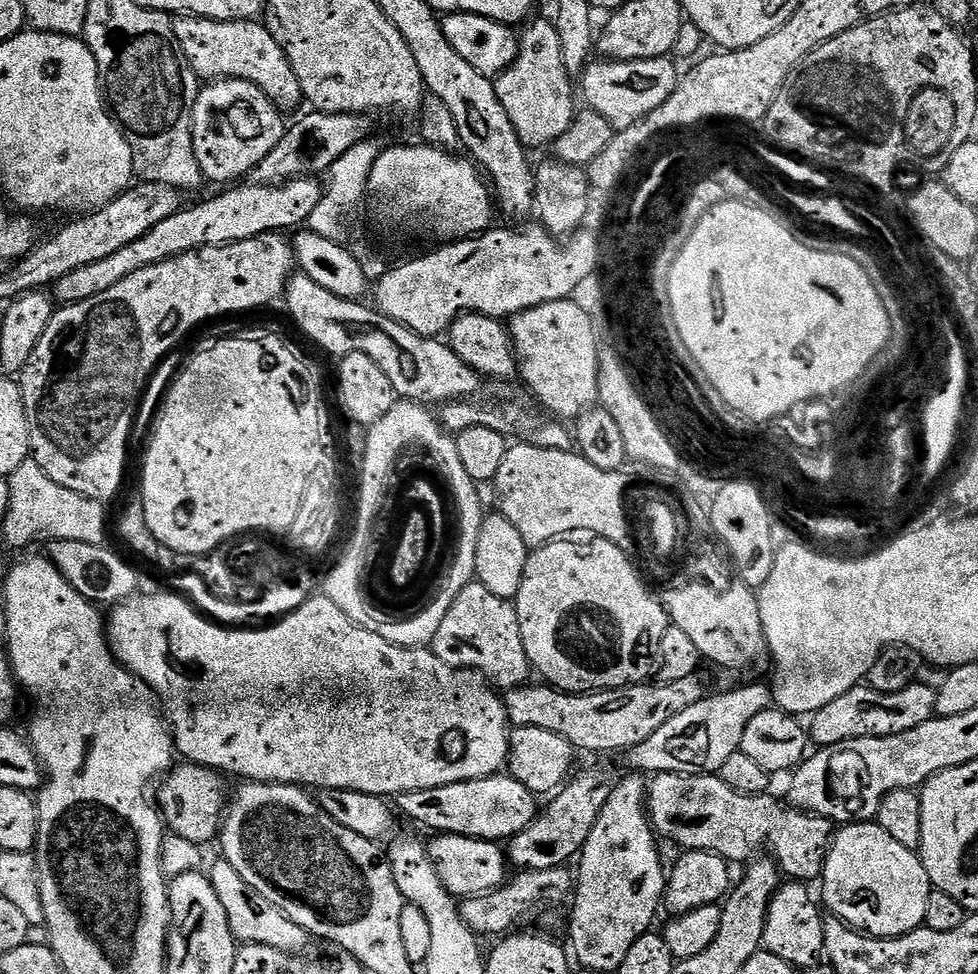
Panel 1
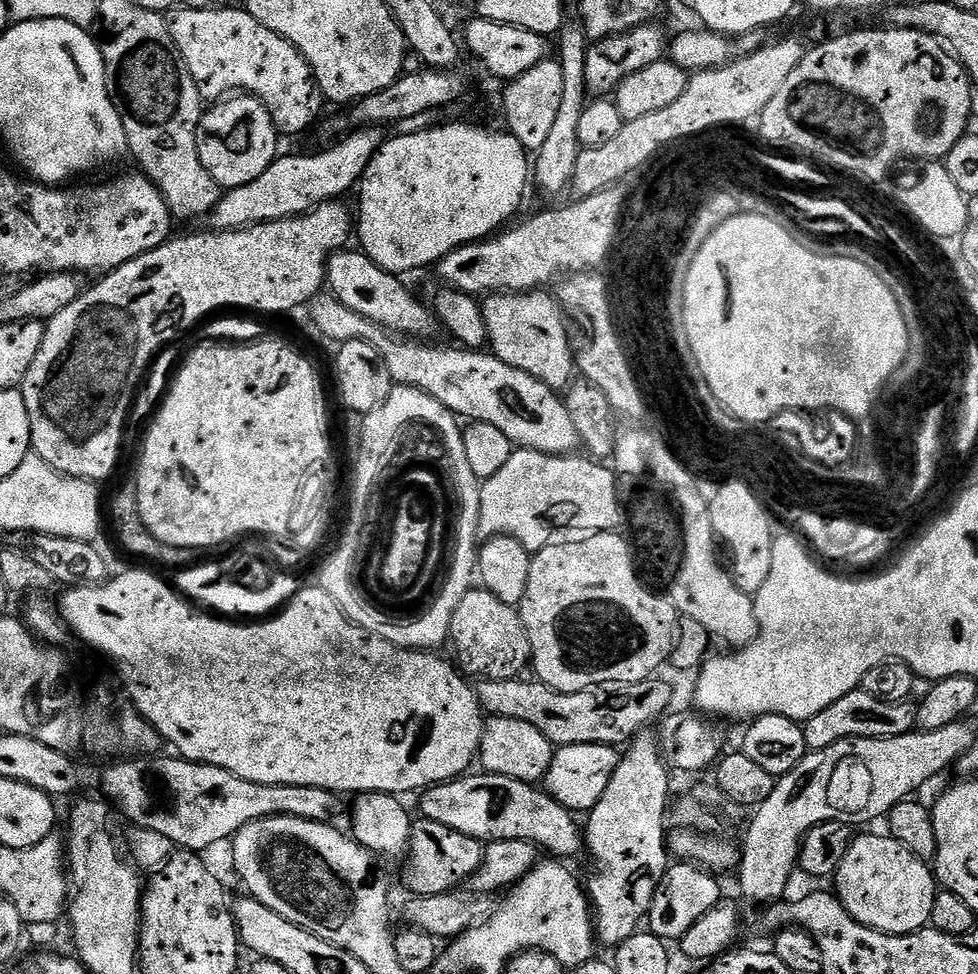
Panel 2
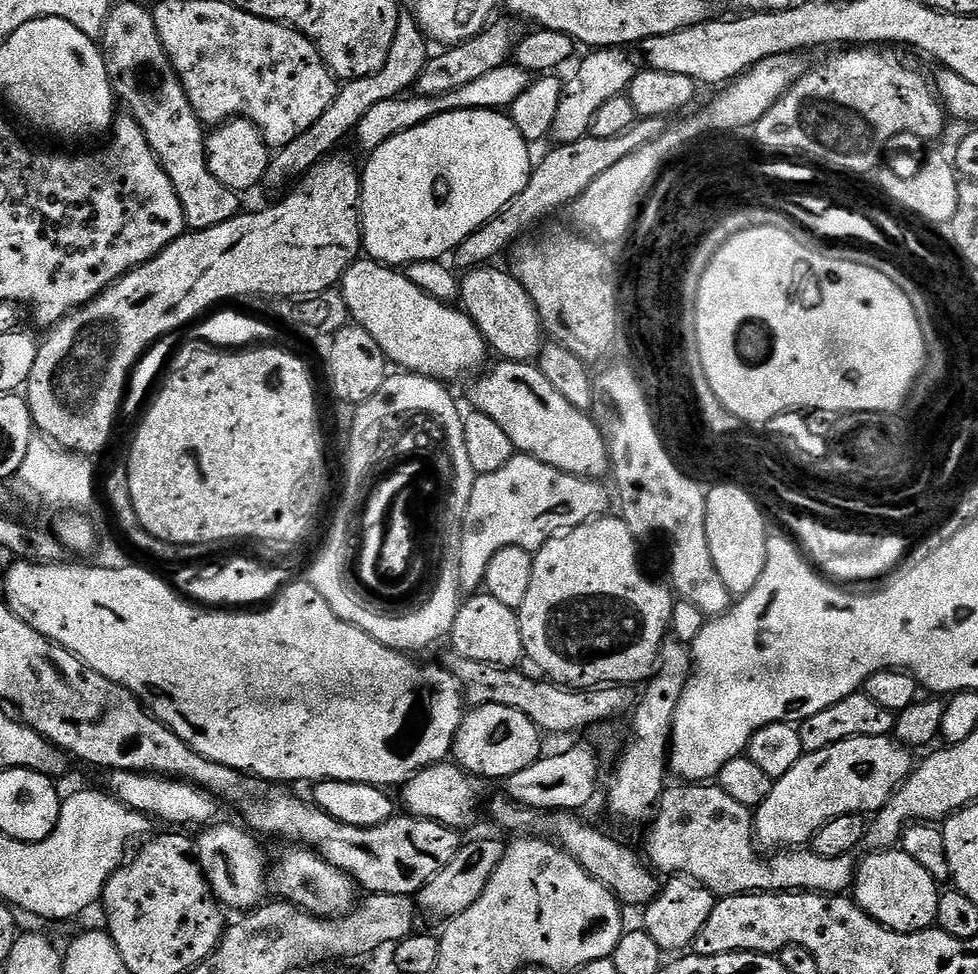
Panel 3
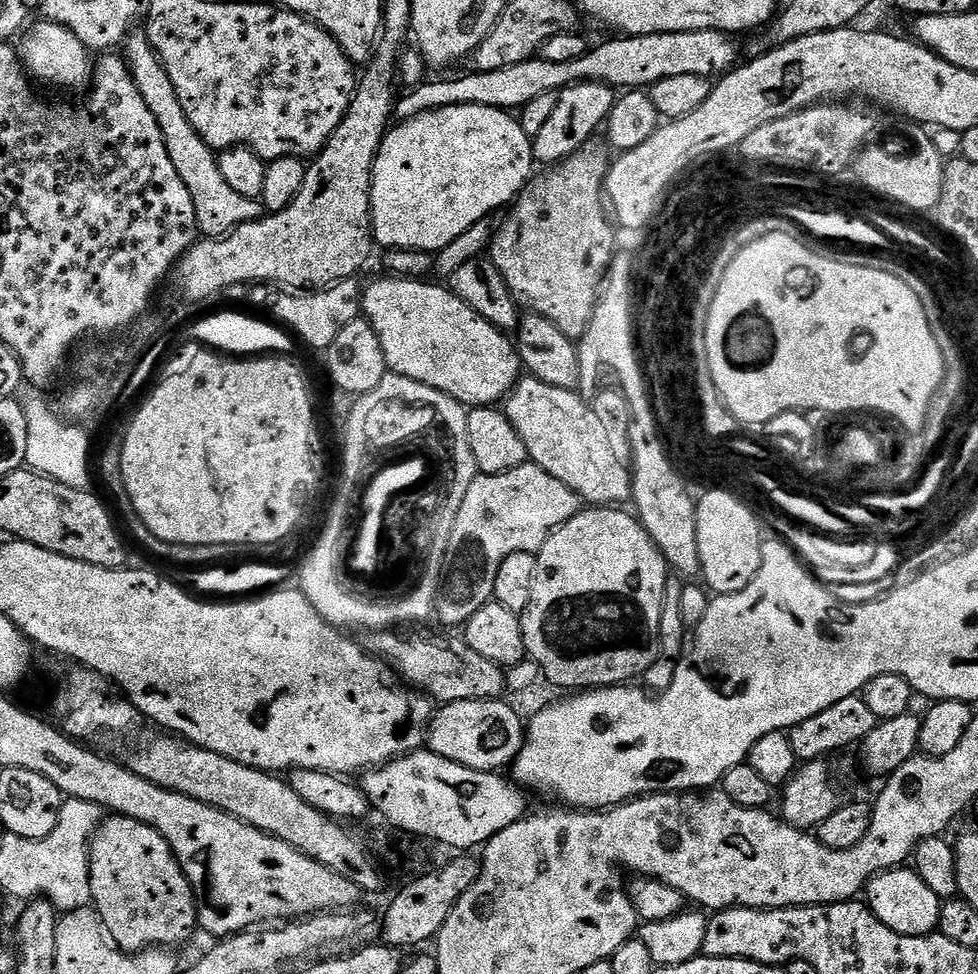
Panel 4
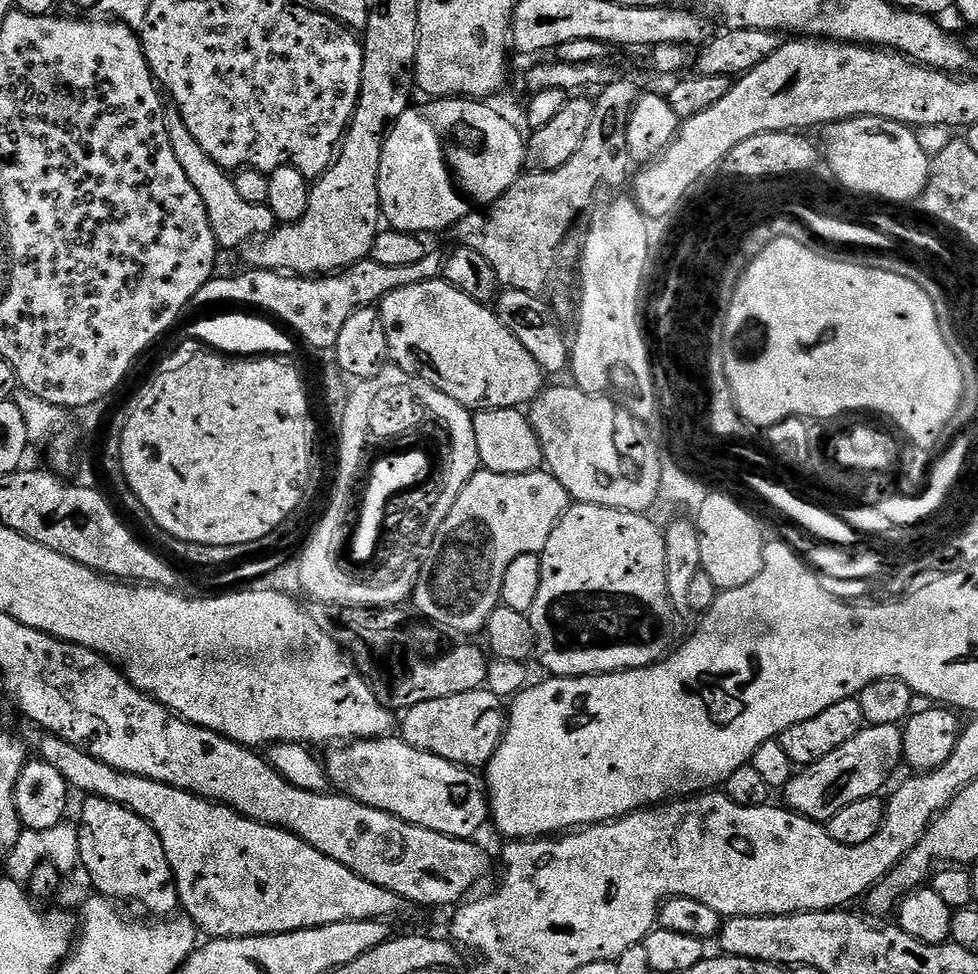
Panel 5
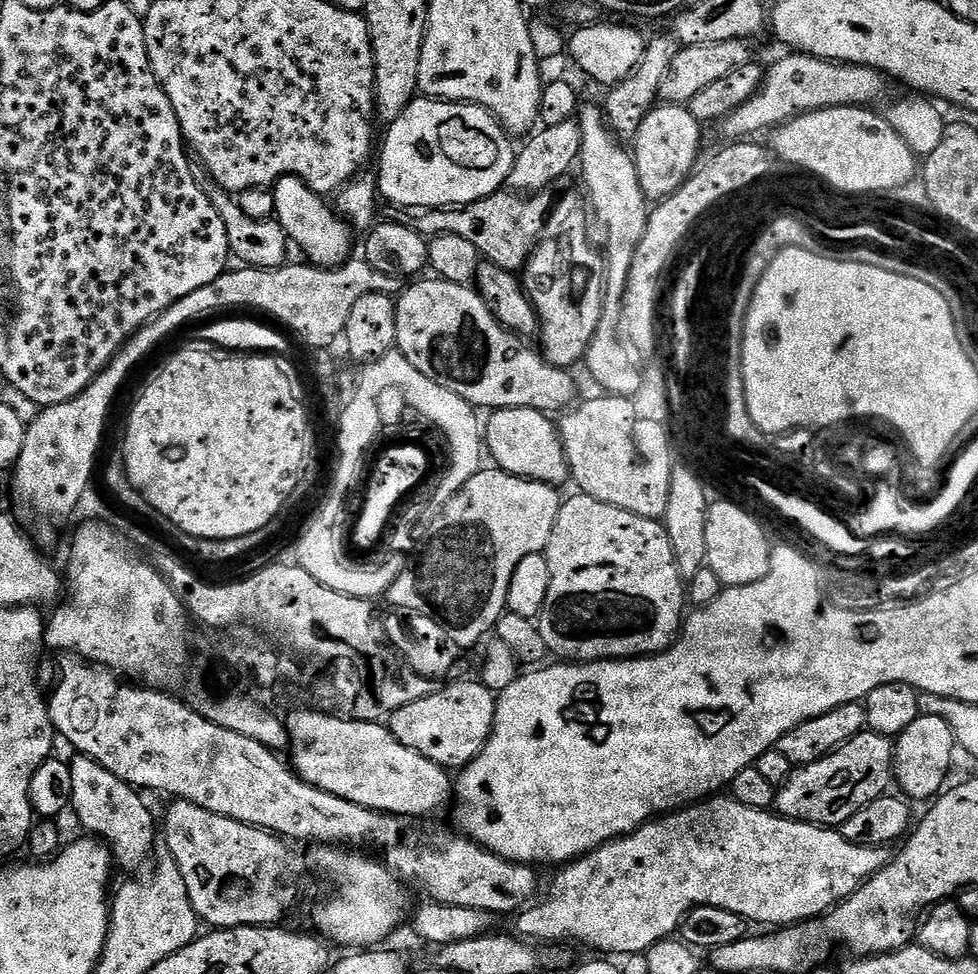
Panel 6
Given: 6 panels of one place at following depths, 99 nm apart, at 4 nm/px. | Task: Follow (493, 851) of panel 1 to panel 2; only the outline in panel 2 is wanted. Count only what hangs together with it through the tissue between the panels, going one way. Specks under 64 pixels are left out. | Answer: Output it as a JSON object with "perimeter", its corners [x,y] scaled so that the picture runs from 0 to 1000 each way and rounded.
{"perimeter":[[[426,841],[417,861],[417,912],[427,920],[456,918],[469,913],[473,906],[482,905],[483,898],[495,884],[495,867],[476,856],[468,856],[460,848],[452,848],[443,842]]]}

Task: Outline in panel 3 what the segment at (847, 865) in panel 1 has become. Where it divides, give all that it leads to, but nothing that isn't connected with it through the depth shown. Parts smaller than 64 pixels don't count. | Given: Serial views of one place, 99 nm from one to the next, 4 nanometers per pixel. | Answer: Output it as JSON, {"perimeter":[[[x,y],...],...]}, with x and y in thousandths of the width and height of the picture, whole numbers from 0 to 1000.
{"perimeter":[[[892,873],[887,877],[889,879],[873,891],[873,923],[879,933],[885,939],[893,940],[903,953],[912,953],[916,957],[943,957],[954,952],[962,918],[959,905],[947,897],[947,893],[943,893],[943,889],[939,889],[939,885],[922,873]]]}

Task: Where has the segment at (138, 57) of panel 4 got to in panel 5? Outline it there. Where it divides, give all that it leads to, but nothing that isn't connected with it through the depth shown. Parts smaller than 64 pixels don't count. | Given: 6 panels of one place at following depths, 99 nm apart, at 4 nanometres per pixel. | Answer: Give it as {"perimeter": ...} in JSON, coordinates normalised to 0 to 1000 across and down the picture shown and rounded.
{"perimeter":[[[179,113],[173,114],[170,122],[172,125],[172,137],[174,138],[174,150],[178,150],[178,162],[182,162],[190,183],[194,183],[194,191],[198,191],[198,195],[202,195],[202,199],[207,199],[209,210],[211,211],[211,220],[215,224],[215,236],[219,236],[219,244],[222,252],[226,256],[241,254],[244,256],[255,248],[261,248],[281,238],[284,233],[282,221],[276,217],[273,209],[252,207],[243,200],[243,194],[239,191],[237,181],[230,174],[225,172],[223,166],[219,166],[219,162],[215,162],[215,158],[211,158],[211,154],[207,154],[207,150],[202,150],[202,142],[198,142],[198,138],[194,138],[194,133],[190,133],[184,116]]]}

